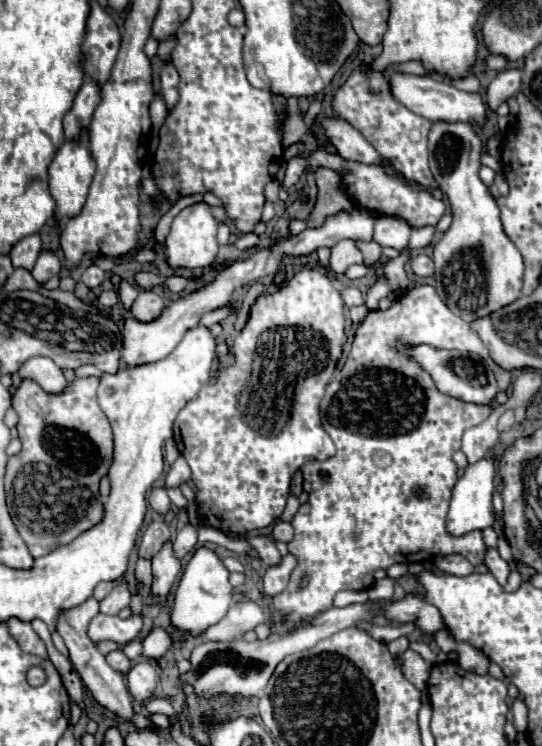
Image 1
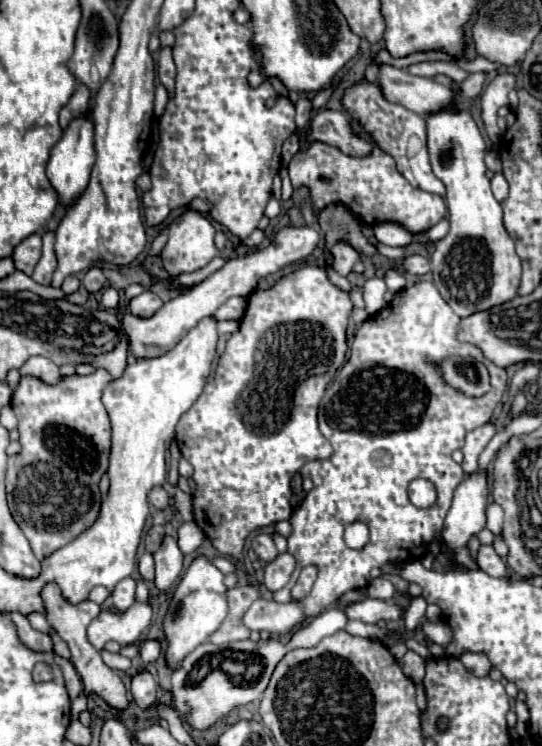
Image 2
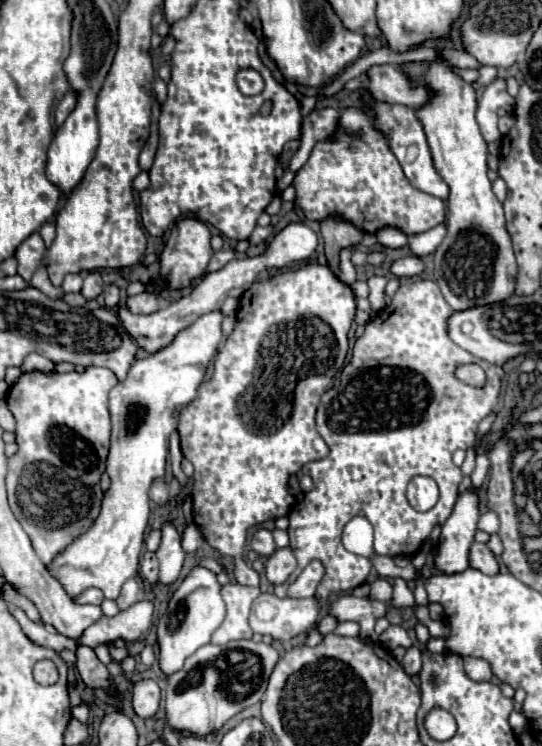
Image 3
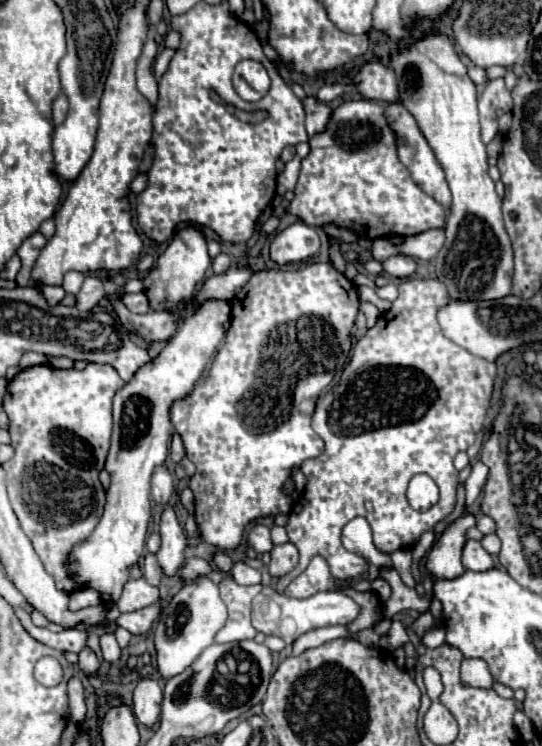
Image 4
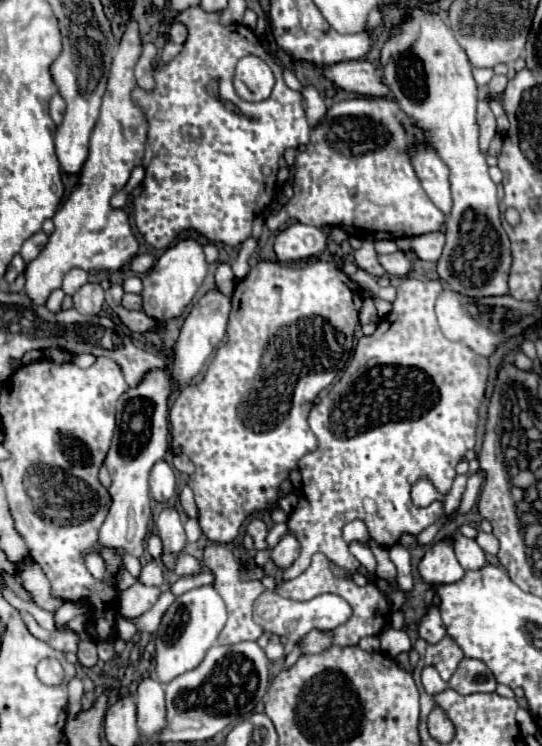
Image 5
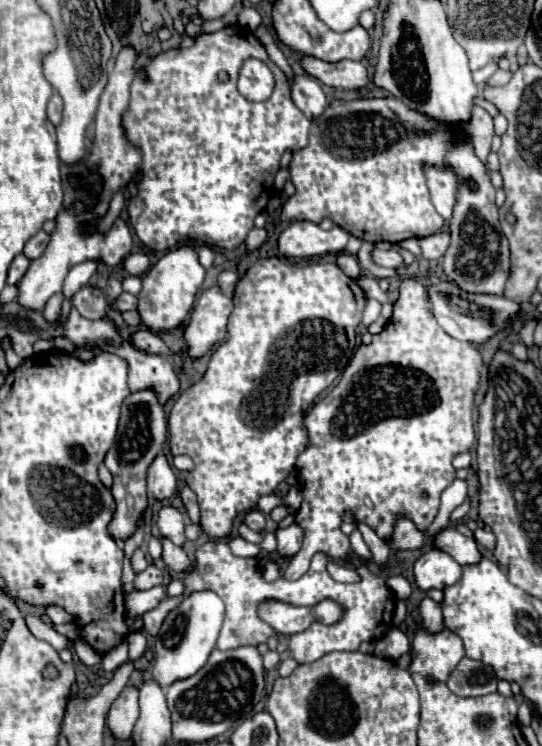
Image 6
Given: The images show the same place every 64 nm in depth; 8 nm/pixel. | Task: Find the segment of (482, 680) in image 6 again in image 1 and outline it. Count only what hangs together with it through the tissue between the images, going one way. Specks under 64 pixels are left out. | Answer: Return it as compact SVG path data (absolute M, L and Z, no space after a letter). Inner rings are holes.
M460 642L458 646L456 646L456 652L460 654L460 660L458 660L458 664L464 668L464 670L468 670L468 672L474 672L474 674L488 674L488 664L490 664L490 660L478 650L478 648L474 648L474 646L470 646L470 644L466 644L466 642Z

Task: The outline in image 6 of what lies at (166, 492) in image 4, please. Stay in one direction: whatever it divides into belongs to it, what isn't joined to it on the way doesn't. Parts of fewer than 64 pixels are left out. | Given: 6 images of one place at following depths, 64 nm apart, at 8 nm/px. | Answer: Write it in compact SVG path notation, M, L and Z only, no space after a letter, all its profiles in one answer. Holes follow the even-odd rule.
M158 456L148 470L148 492L160 502L176 492L176 476L164 456Z

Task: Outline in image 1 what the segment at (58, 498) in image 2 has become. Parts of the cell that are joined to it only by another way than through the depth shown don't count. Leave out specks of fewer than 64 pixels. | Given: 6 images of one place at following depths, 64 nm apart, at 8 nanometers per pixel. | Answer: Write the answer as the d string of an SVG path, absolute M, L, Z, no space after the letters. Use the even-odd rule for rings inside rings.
M90 376L84 380L74 380L62 394L52 396L46 394L36 382L22 380L22 384L12 396L12 408L20 418L18 432L22 452L8 460L6 502L10 508L12 522L16 524L22 540L26 542L34 558L44 556L62 544L70 544L78 534L90 530L104 518L98 484L100 478L108 474L108 468L112 464L112 428L104 412L98 408L96 388L98 378Z

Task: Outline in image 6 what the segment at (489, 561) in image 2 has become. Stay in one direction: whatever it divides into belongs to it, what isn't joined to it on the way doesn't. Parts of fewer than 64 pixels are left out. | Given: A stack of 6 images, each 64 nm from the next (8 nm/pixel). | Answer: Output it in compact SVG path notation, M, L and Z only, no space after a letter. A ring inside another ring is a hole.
M444 528L442 532L438 532L434 544L438 544L438 548L446 548L446 552L450 552L450 556L454 556L454 560L458 560L458 564L462 566L478 564L482 560L476 540L466 538L456 528Z

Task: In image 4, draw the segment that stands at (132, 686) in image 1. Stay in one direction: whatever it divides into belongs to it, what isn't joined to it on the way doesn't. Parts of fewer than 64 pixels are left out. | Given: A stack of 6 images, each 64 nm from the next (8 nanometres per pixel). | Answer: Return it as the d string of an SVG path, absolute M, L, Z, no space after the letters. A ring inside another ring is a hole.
M144 678L134 688L134 714L140 724L152 726L162 712L162 688L156 680Z

